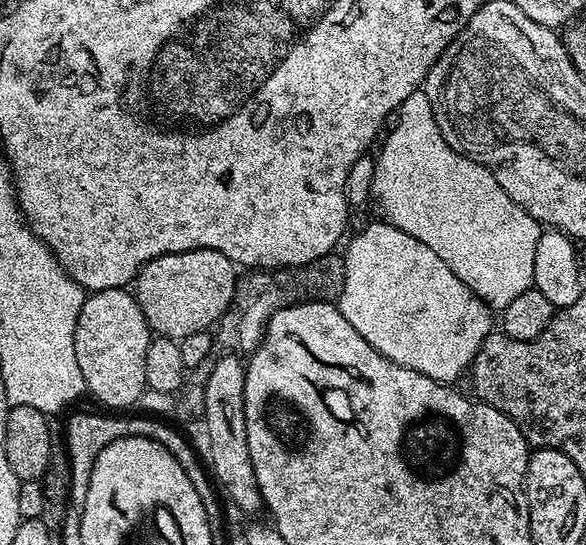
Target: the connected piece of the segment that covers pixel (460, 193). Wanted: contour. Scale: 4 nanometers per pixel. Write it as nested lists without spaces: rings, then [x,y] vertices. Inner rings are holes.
[[[423,90],[412,92],[402,102],[392,124],[373,168],[373,196],[385,215],[382,217],[403,230],[403,234],[411,234],[411,238],[423,242],[423,246],[431,246],[431,250],[451,266],[451,274],[455,274],[455,278],[466,284],[490,309],[500,310],[515,302],[519,294],[533,287],[535,246],[539,246],[542,225],[527,214],[523,206],[507,198],[507,190],[495,182],[491,170],[462,152],[456,152],[445,141],[435,122],[435,114],[431,114],[431,102]]]

